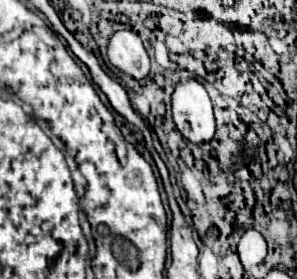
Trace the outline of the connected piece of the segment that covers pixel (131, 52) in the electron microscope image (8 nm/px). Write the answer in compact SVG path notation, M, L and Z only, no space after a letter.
M119 30L111 36L107 56L117 70L135 80L141 80L149 74L149 54L143 48L141 38L131 30Z

